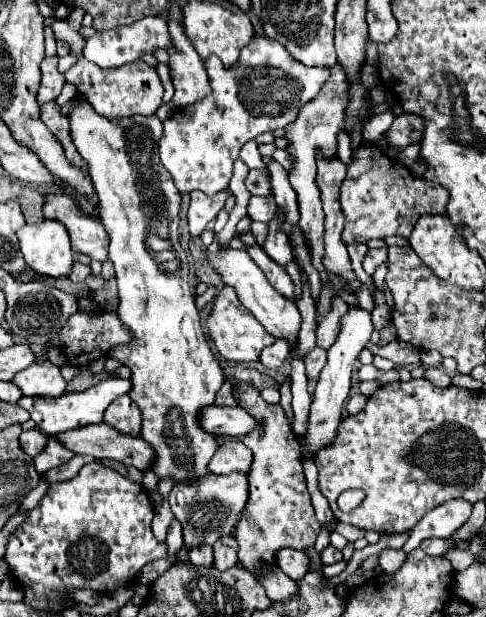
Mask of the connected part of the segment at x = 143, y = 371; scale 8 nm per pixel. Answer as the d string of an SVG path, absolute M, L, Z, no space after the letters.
M81 95L69 119L73 143L89 165L89 175L99 197L99 219L111 237L109 259L115 265L115 277L119 285L117 315L121 323L133 333L131 343L113 347L109 351L109 357L131 369L133 389L129 397L141 409L141 439L147 441L155 451L155 459L151 461L149 471L155 473L159 481L171 477L173 485L199 483L199 479L209 475L207 465L219 449L217 435L211 435L209 431L203 431L203 427L199 427L199 411L215 403L215 393L223 385L225 375L205 341L199 313L195 307L195 297L189 287L189 261L179 247L177 227L181 193L177 191L171 175L167 175L167 171L159 163L157 155L157 141L163 135L163 125L155 115L133 115L109 121L97 115Z

